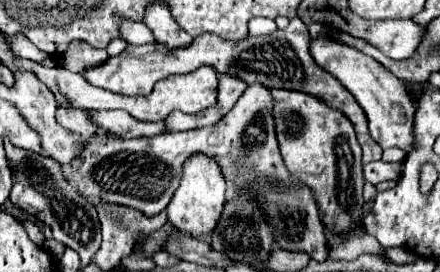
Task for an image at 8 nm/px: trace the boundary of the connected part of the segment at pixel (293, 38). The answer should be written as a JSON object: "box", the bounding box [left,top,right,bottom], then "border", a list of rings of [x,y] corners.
{"box":[85,17,383,163],"border":[[[293,17],[285,29],[277,29],[271,35],[261,37],[249,37],[241,41],[225,41],[217,35],[201,35],[193,41],[193,47],[183,51],[167,51],[161,43],[149,43],[133,47],[129,45],[127,51],[123,51],[119,57],[111,57],[101,67],[85,71],[85,79],[101,89],[121,93],[121,95],[149,95],[153,91],[153,85],[169,75],[183,75],[193,73],[201,65],[213,67],[219,75],[227,73],[231,77],[237,77],[245,81],[247,85],[259,83],[263,87],[279,87],[287,91],[301,91],[307,95],[313,95],[321,101],[325,101],[331,109],[341,111],[355,127],[359,145],[363,149],[363,163],[379,161],[383,149],[367,135],[367,117],[363,115],[363,109],[355,99],[351,99],[351,93],[333,77],[323,71],[315,59],[309,53],[311,37],[307,31],[307,25],[301,23],[301,19]]]}

